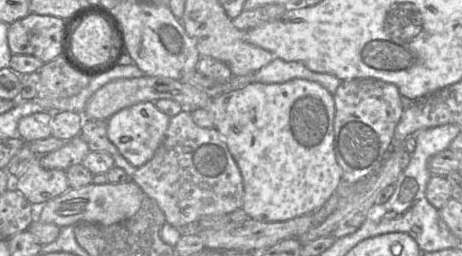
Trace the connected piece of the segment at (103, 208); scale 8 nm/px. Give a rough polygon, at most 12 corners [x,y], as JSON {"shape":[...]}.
{"shape":[[132,180],[69,189],[36,209],[66,227],[133,217],[145,197]]}

